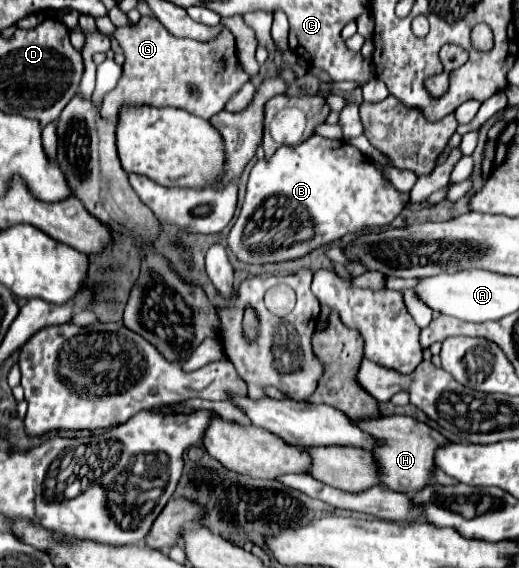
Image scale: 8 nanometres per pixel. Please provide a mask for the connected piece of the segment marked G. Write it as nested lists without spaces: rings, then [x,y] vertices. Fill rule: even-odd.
[[[142,17],[138,23],[118,27],[112,33],[124,51],[124,71],[118,85],[102,99],[100,111],[106,119],[116,121],[124,103],[128,105],[152,105],[152,107],[176,107],[196,117],[210,119],[224,109],[226,101],[236,93],[250,77],[238,65],[234,35],[226,29],[216,41],[194,41],[172,37],[156,17]]]

